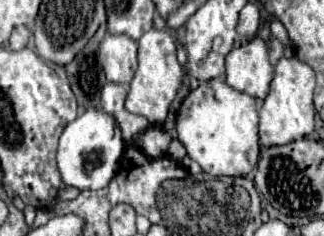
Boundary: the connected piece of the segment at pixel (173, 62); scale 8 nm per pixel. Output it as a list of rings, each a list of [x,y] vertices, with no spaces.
[[[151,29],[137,43],[139,43],[139,67],[131,79],[131,85],[129,85],[125,109],[147,117],[151,125],[161,127],[167,117],[171,101],[175,99],[177,91],[183,85],[185,71],[183,71],[183,65],[177,61],[175,43],[173,43],[171,33],[167,33],[163,29]]]

